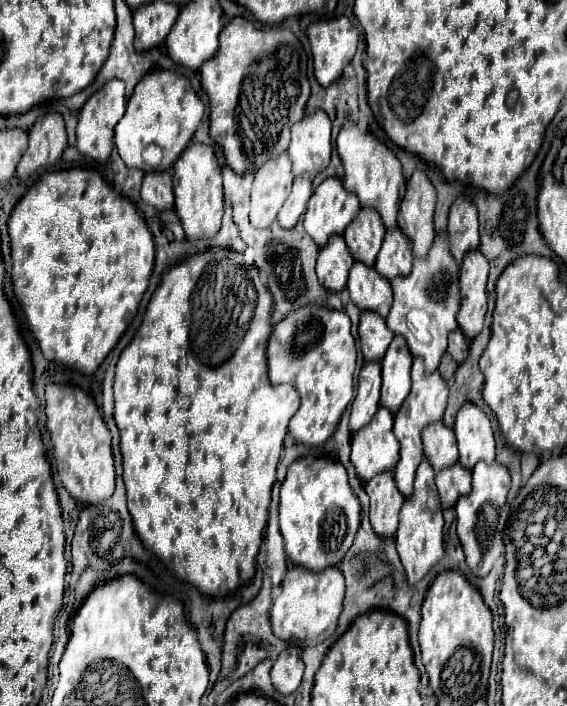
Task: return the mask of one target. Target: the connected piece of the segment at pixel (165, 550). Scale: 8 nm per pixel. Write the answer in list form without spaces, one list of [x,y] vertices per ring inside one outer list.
[[[205,252],[197,258],[183,260],[169,268],[159,288],[155,290],[143,322],[131,340],[131,344],[123,350],[114,378],[114,420],[117,422],[121,434],[121,454],[123,454],[123,480],[127,486],[127,506],[133,518],[135,532],[143,546],[153,552],[175,576],[187,580],[191,586],[199,590],[205,598],[225,598],[239,590],[241,586],[249,584],[255,574],[255,558],[259,554],[259,546],[263,540],[263,530],[269,520],[269,502],[271,502],[271,488],[275,484],[275,470],[283,450],[283,438],[287,434],[287,424],[293,418],[295,410],[299,408],[299,394],[293,386],[281,384],[273,386],[267,378],[267,358],[265,346],[271,334],[271,294],[269,290],[257,280],[255,268],[243,262],[243,254],[225,252],[225,258],[219,262],[211,262],[211,252]]]

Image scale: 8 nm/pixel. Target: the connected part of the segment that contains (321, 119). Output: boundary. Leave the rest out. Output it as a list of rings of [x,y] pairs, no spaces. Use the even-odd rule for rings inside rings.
[[[323,110],[305,116],[291,130],[291,146],[287,150],[293,174],[319,174],[331,162],[331,120]]]

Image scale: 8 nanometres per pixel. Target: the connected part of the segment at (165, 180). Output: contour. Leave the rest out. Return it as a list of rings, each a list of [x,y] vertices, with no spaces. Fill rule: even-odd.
[[[147,172],[141,186],[141,198],[157,210],[173,208],[173,172]]]

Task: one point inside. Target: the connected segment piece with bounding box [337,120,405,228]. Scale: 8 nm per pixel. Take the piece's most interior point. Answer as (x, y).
(372, 172)

